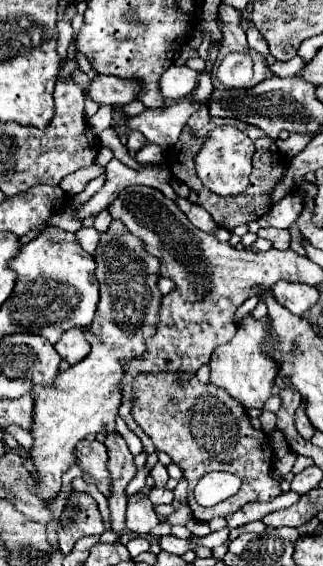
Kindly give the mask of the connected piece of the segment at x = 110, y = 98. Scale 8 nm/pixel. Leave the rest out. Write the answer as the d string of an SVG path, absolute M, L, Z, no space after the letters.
M95 75L85 89L85 95L99 105L123 105L137 99L141 85L137 81L123 81L119 77Z

